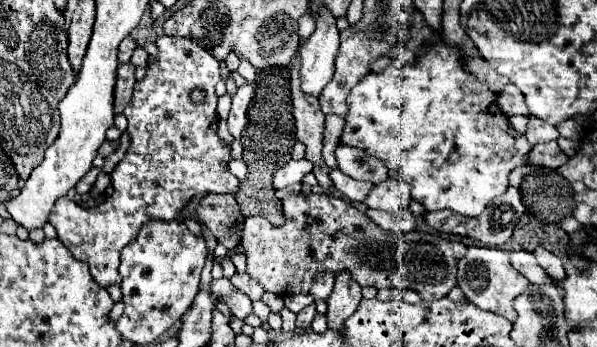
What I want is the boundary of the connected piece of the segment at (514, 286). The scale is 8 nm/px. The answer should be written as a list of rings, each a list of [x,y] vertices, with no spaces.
[[[469,246],[465,258],[459,260],[459,272],[457,272],[457,282],[459,288],[463,290],[465,298],[473,302],[475,306],[499,314],[507,318],[509,322],[515,320],[515,308],[513,300],[529,286],[529,280],[521,276],[511,264],[509,264],[509,250],[499,250],[499,248],[479,248],[479,246]]]

